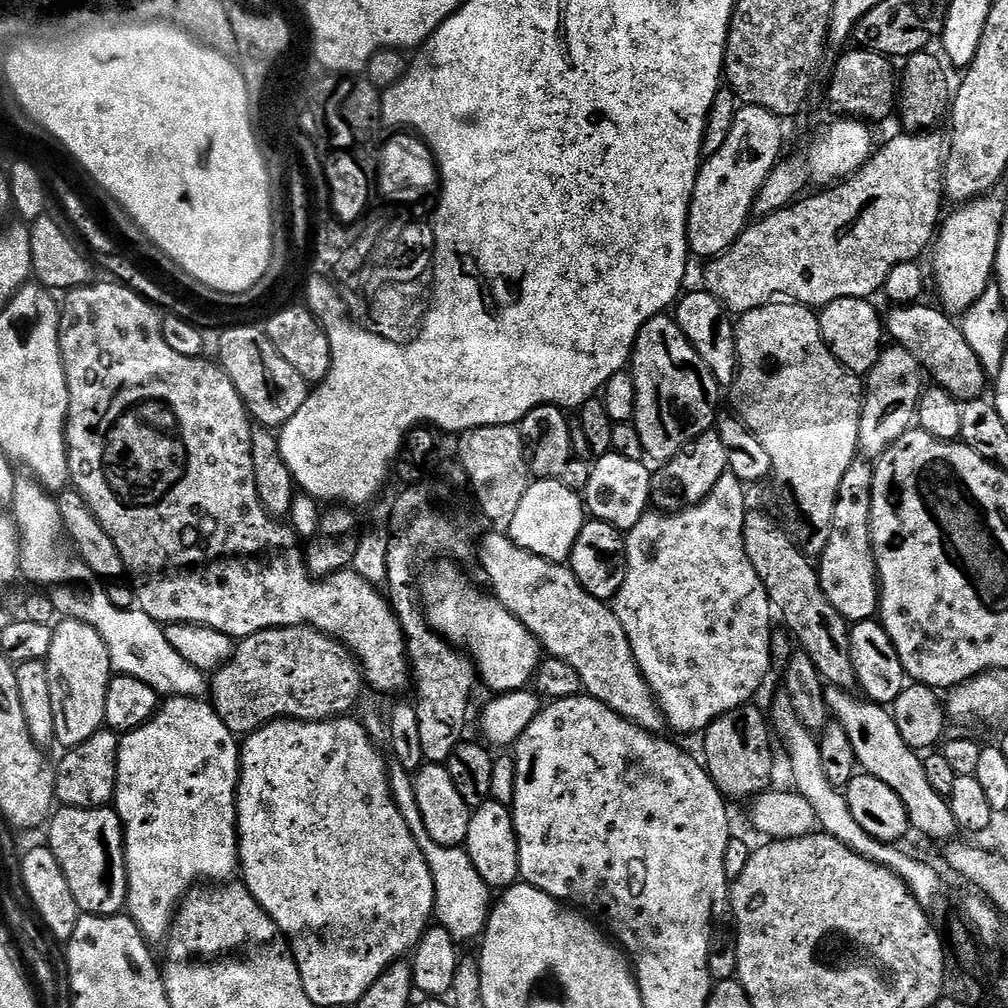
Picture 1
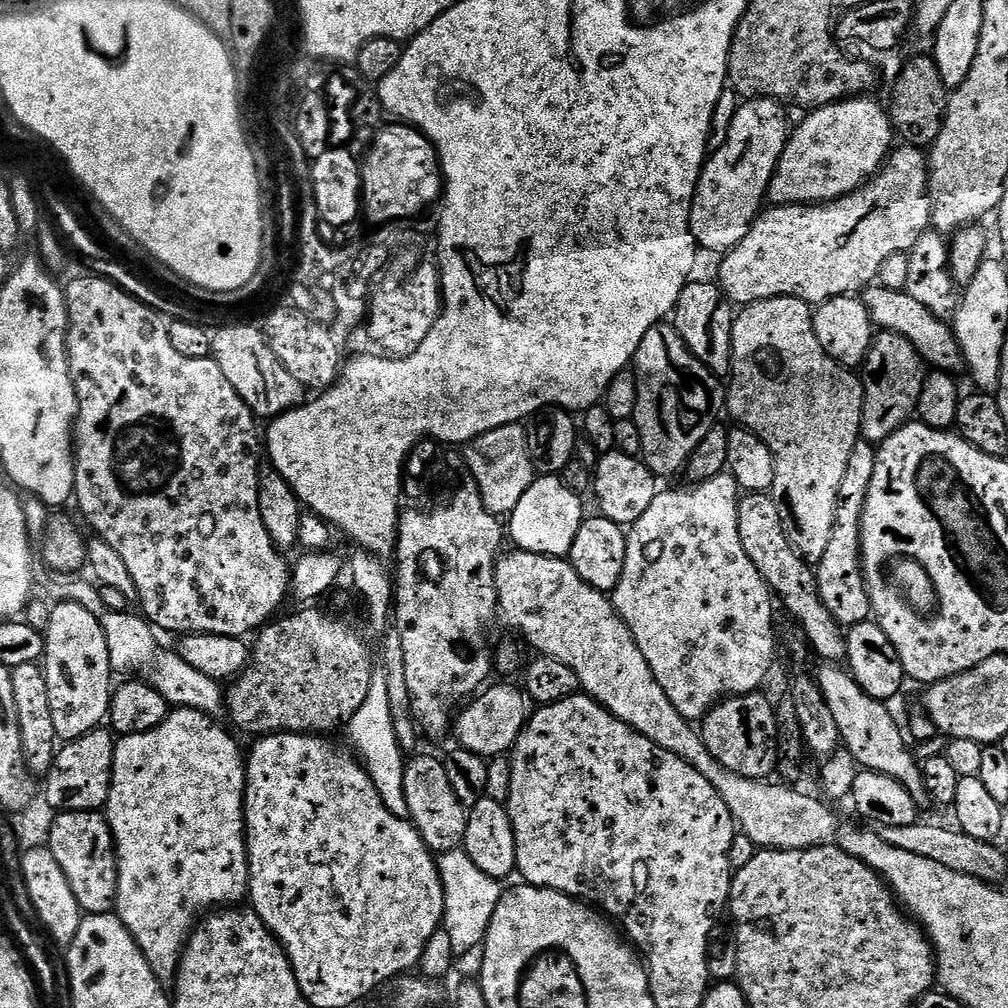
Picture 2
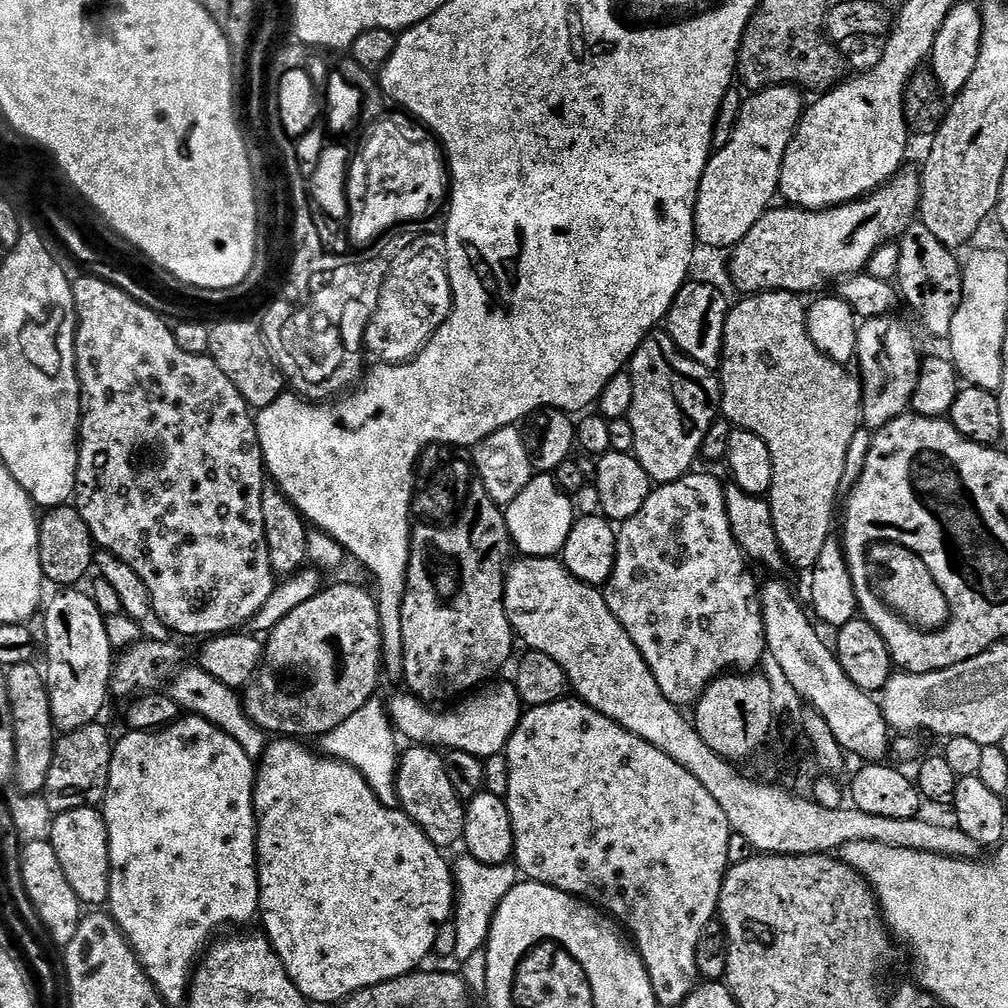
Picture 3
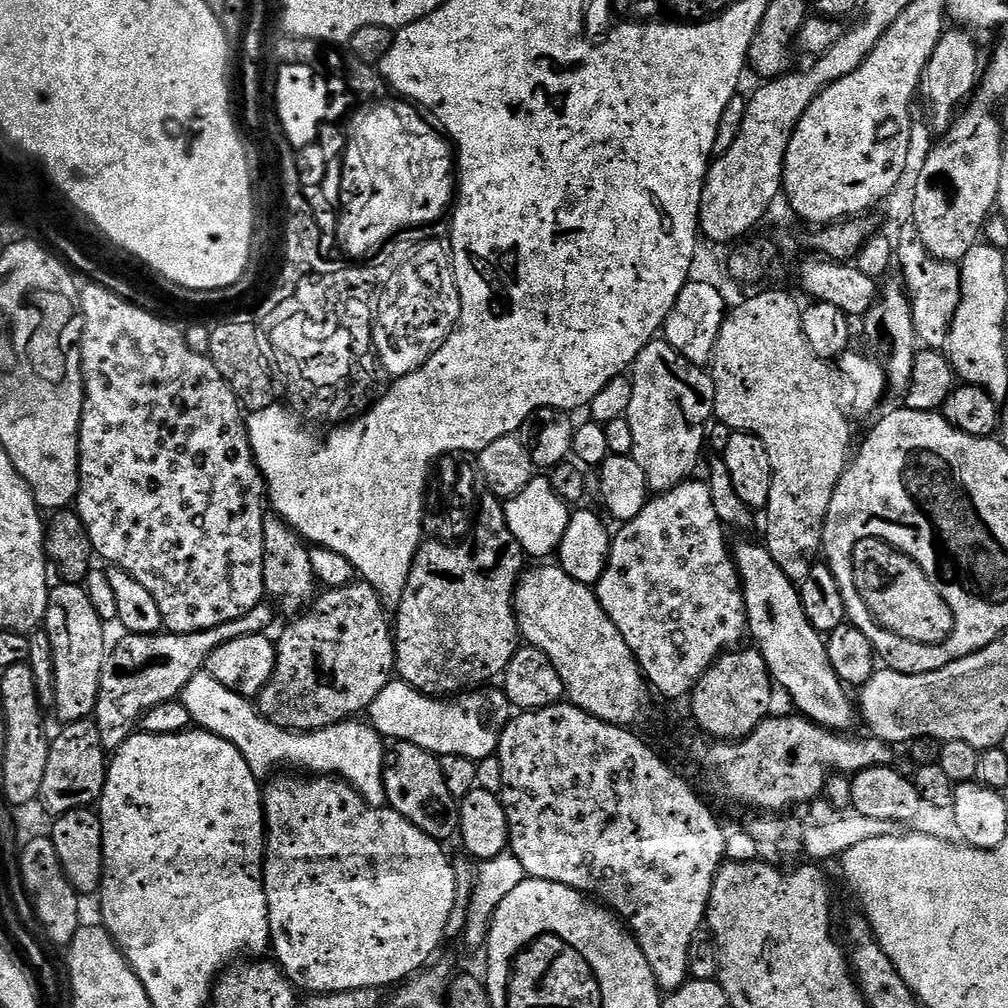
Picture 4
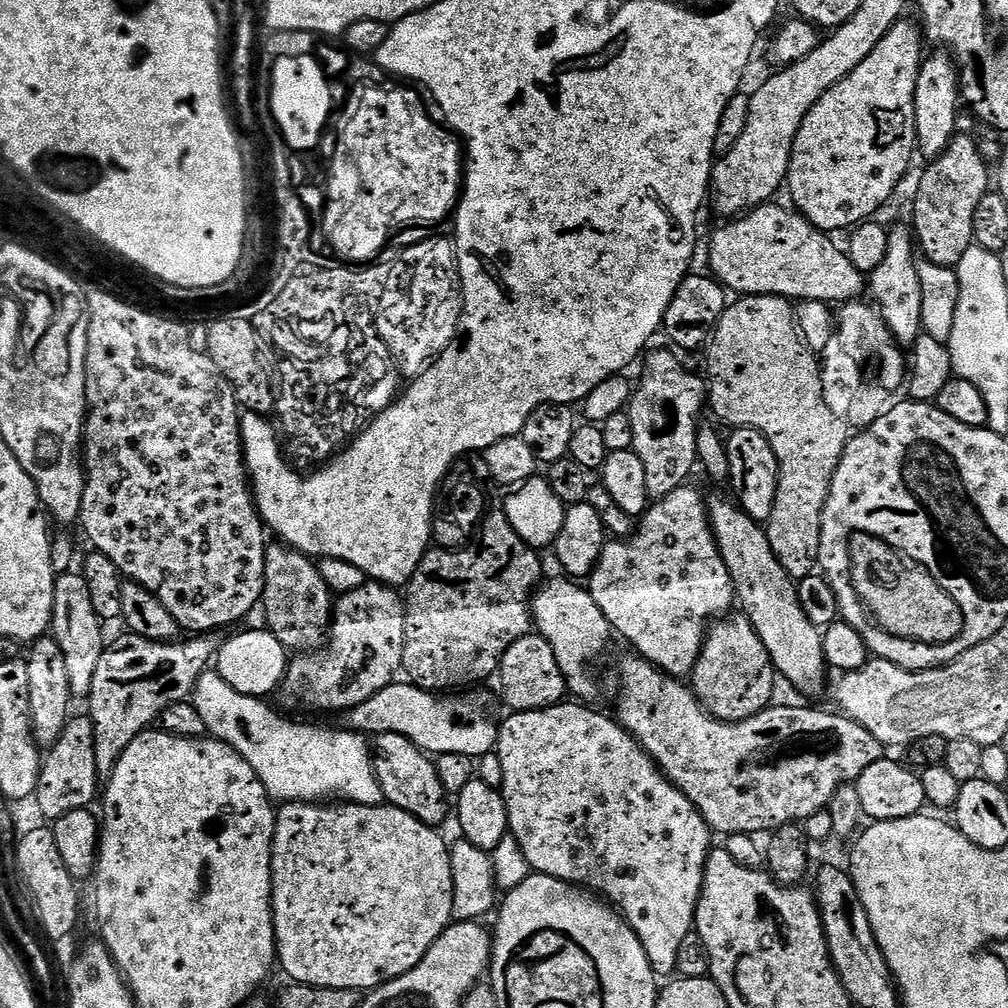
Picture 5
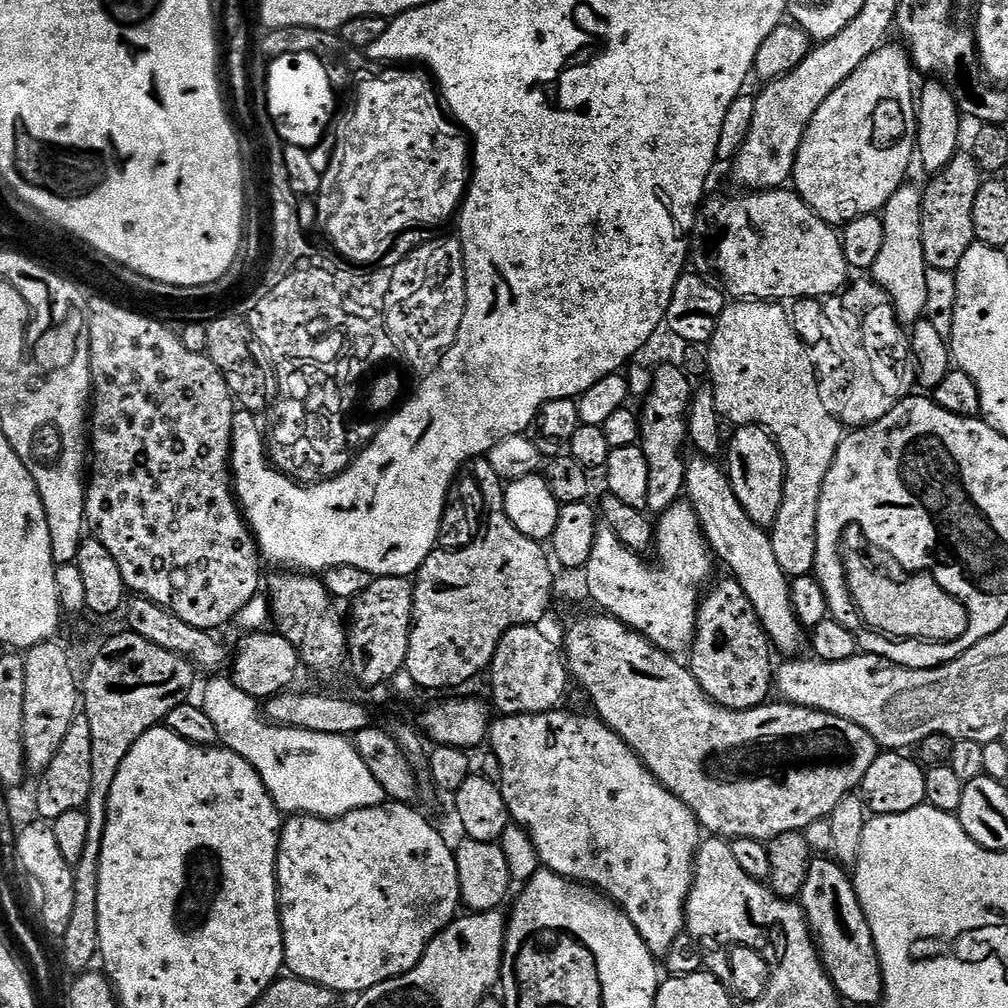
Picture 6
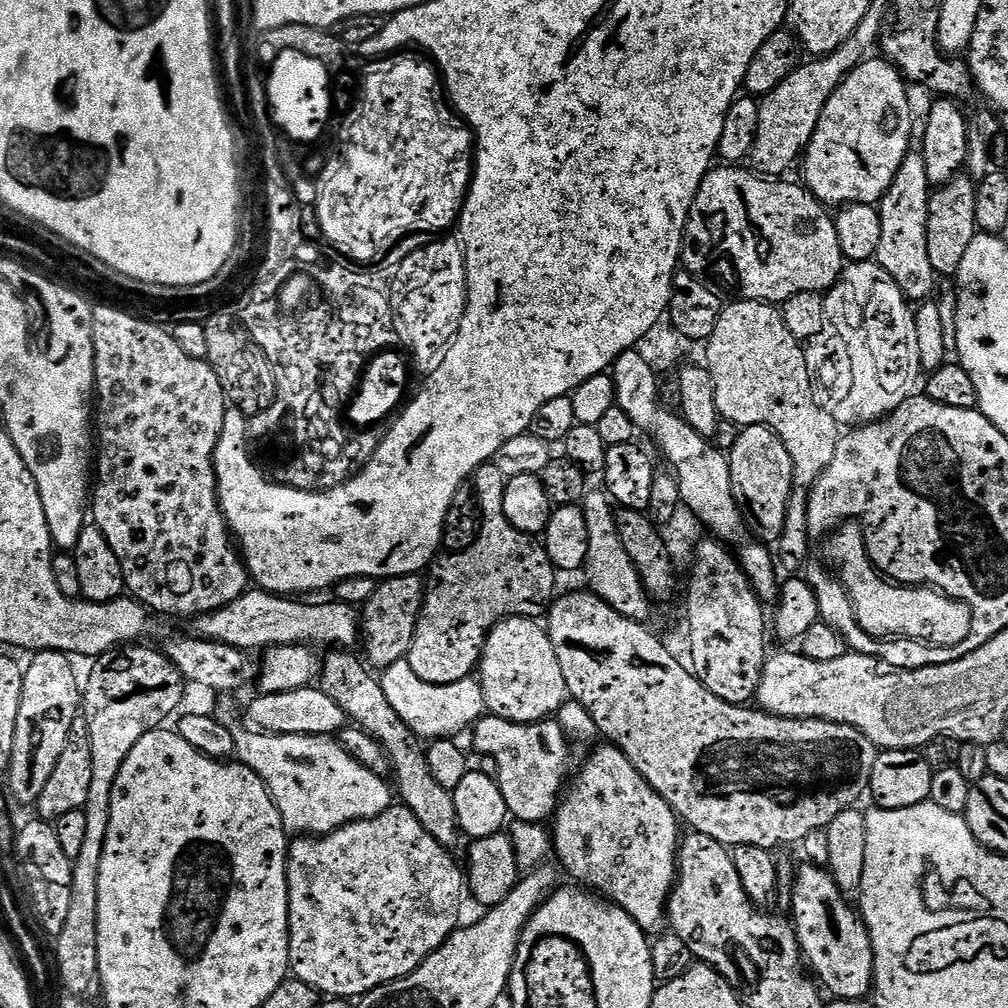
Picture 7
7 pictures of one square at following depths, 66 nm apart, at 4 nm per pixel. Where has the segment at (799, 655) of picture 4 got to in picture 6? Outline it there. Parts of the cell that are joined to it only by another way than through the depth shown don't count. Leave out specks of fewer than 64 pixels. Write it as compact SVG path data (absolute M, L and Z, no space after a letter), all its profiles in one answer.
M699 454L693 457L693 460L691 457L687 461L684 473L686 500L696 511L713 557L732 571L729 572L731 579L736 580L746 598L750 598L750 606L754 606L754 614L758 614L773 649L777 653L799 653L796 651L803 640L805 643L806 629L796 616L790 577L782 570L782 566L778 566L771 535L755 524L746 510L742 510L742 502L738 502L734 494L727 471L721 465L719 468L715 459L707 459Z

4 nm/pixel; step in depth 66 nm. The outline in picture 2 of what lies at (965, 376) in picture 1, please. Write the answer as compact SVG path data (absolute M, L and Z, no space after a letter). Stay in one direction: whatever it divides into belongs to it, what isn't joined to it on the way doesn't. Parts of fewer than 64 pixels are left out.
M869 286L864 289L862 299L873 325L885 332L893 332L899 336L904 336L910 341L925 365L949 374L956 374L961 371L962 357L960 347L956 341L956 333L943 319L935 317L922 304L916 302L908 292Z

